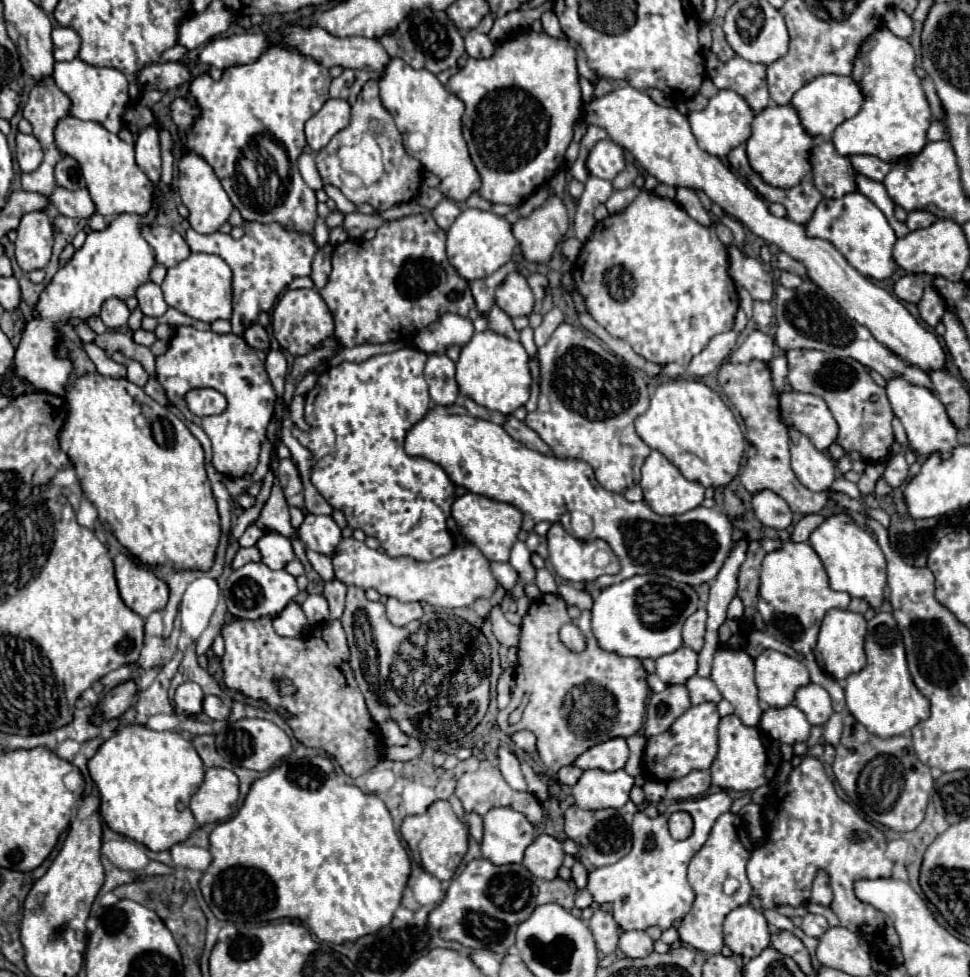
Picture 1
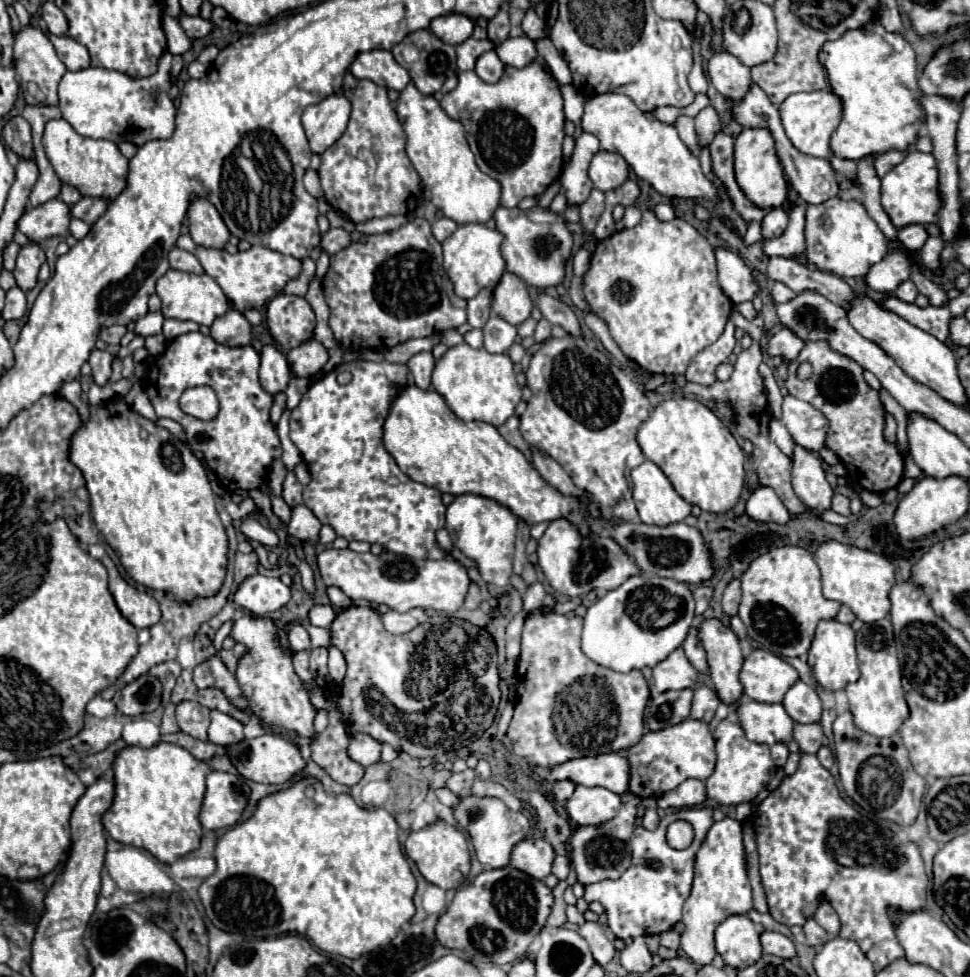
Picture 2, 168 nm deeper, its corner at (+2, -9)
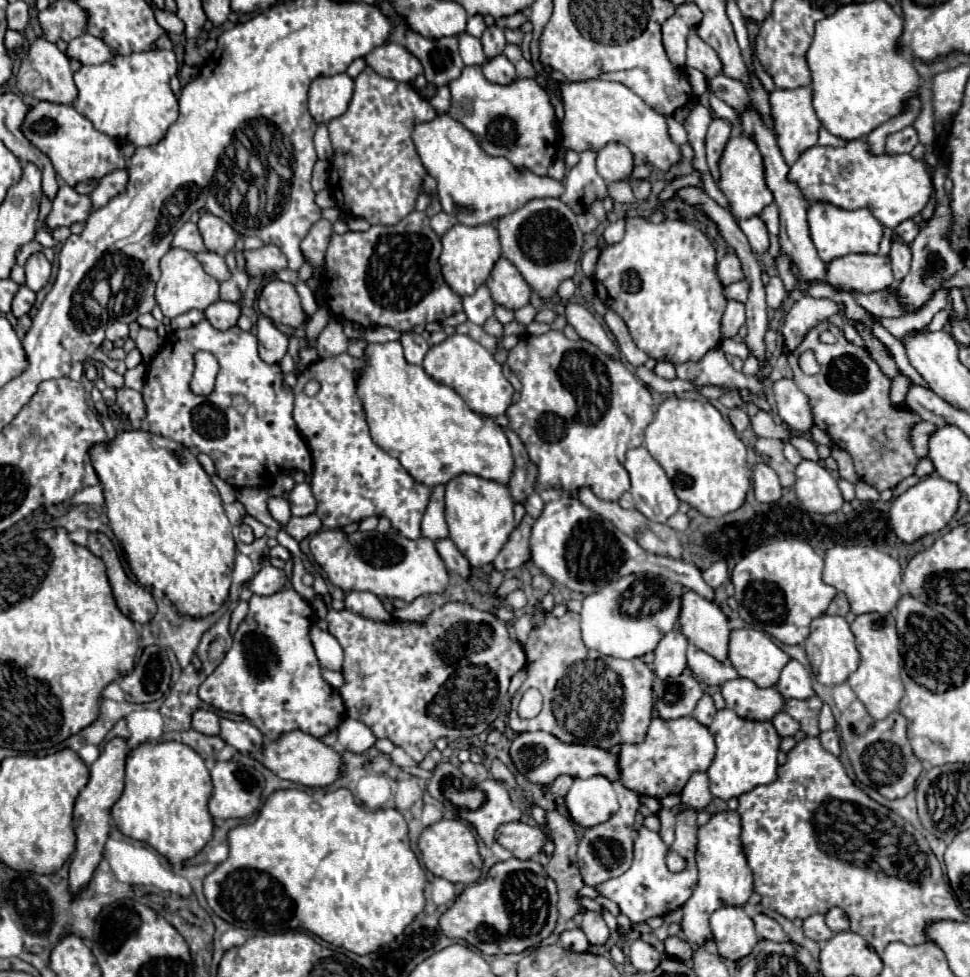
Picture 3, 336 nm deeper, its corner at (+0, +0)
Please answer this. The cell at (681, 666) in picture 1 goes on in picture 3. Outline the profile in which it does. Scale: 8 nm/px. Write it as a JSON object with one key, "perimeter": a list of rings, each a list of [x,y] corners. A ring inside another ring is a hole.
{"perimeter":[[[679,627],[669,631],[655,649],[653,671],[657,677],[677,677],[687,667],[687,639]]]}

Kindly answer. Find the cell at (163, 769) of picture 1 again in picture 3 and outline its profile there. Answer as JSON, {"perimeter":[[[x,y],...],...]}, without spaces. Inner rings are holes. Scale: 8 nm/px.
{"perimeter":[[[177,741],[141,743],[127,755],[125,789],[111,807],[111,817],[123,835],[155,847],[175,865],[191,859],[213,835],[213,819],[207,811],[211,791],[209,769],[189,745]]]}

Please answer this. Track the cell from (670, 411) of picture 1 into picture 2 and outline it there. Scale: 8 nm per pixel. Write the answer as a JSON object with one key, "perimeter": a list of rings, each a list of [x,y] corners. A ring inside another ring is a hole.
{"perimeter":[[[673,396],[669,400],[663,400],[649,416],[647,422],[641,424],[637,432],[637,442],[645,454],[647,460],[655,462],[661,472],[669,478],[673,484],[675,492],[687,500],[693,506],[699,506],[703,512],[709,514],[725,514],[729,512],[737,502],[743,492],[743,482],[745,482],[745,452],[729,432],[729,428],[701,402],[689,400],[685,396]]]}

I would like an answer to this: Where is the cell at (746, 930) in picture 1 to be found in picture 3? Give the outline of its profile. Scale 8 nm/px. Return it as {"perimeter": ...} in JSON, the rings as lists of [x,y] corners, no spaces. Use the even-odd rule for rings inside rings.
{"perimeter":[[[721,907],[711,915],[713,939],[719,955],[731,961],[747,957],[757,945],[755,923],[745,915],[743,907]]]}

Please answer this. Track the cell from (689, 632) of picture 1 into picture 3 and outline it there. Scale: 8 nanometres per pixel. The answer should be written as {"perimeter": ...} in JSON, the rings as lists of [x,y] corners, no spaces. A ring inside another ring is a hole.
{"perimeter":[[[689,645],[687,649],[687,665],[695,673],[699,681],[705,685],[723,685],[731,679],[737,679],[737,671],[731,665],[723,665],[709,653],[697,649],[695,645]]]}

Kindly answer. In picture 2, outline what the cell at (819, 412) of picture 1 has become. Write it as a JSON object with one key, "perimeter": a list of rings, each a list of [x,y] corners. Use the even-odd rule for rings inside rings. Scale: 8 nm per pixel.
{"perimeter":[[[785,396],[781,422],[785,424],[785,428],[799,446],[813,452],[819,452],[825,446],[829,424],[827,418],[811,404],[795,396]]]}

